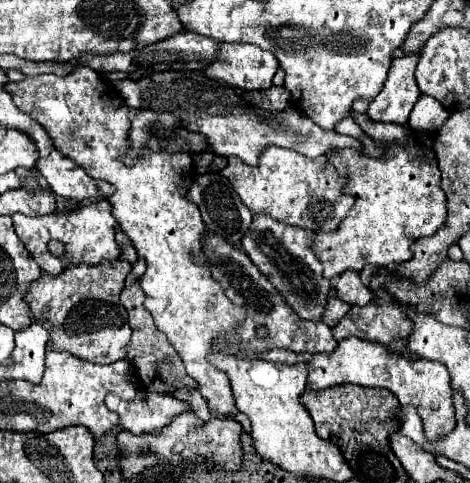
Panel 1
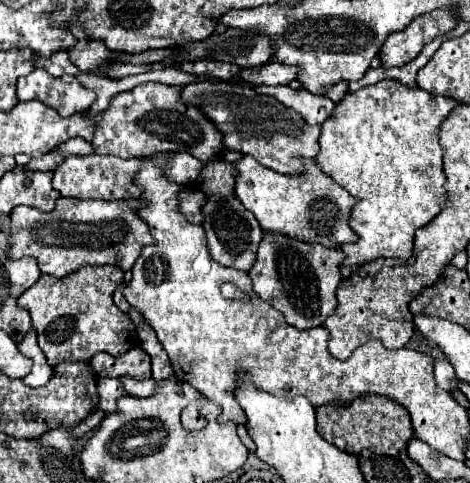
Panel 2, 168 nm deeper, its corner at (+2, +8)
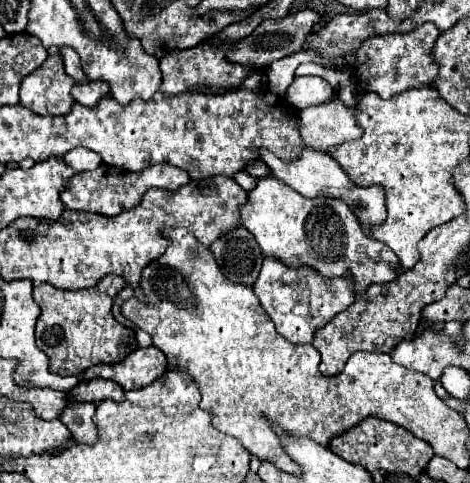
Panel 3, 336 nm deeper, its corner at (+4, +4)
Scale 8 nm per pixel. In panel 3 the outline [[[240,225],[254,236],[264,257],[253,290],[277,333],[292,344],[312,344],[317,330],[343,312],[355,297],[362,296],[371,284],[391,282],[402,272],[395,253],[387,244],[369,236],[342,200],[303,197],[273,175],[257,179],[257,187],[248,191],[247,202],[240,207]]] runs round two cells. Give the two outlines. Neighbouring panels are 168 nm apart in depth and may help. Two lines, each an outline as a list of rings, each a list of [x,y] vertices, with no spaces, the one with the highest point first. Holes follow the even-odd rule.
[[[275,176],[257,179],[257,187],[248,191],[247,202],[240,207],[240,225],[254,236],[263,257],[275,258],[288,267],[306,266],[324,279],[350,277],[354,297],[362,296],[371,284],[385,284],[401,275],[400,261],[387,244],[375,240],[355,219],[342,200],[326,196],[307,198]]]
[[[264,257],[253,290],[277,333],[292,344],[304,345],[312,344],[317,330],[353,303],[355,297],[351,285],[350,277],[327,280],[306,266],[291,268],[275,258]]]

